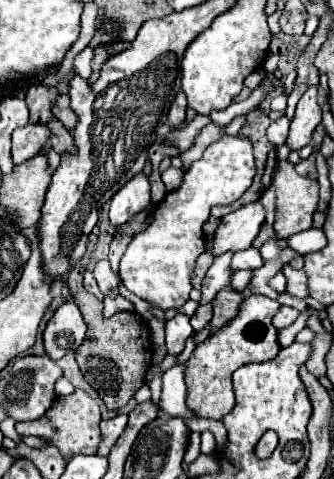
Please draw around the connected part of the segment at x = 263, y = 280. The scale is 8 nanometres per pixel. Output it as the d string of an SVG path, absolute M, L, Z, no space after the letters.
M284 247L282 253L276 259L272 259L270 263L266 261L260 269L254 269L252 271L252 281L250 281L248 289L252 293L256 293L256 295L266 295L270 299L276 299L278 293L272 291L272 288L269 286L269 281L282 269L282 265L286 265L292 257L296 257L296 253L292 249L288 249L288 247Z

